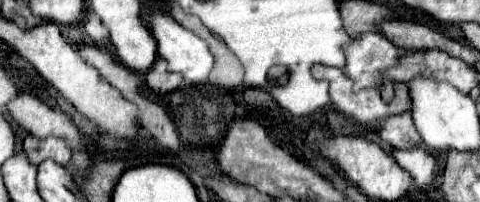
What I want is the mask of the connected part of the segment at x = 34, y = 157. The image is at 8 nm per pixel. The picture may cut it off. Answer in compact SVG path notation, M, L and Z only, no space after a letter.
M32 135L24 139L24 153L32 165L40 165L46 159L56 161L58 165L68 165L72 159L72 153L62 139L34 139Z

